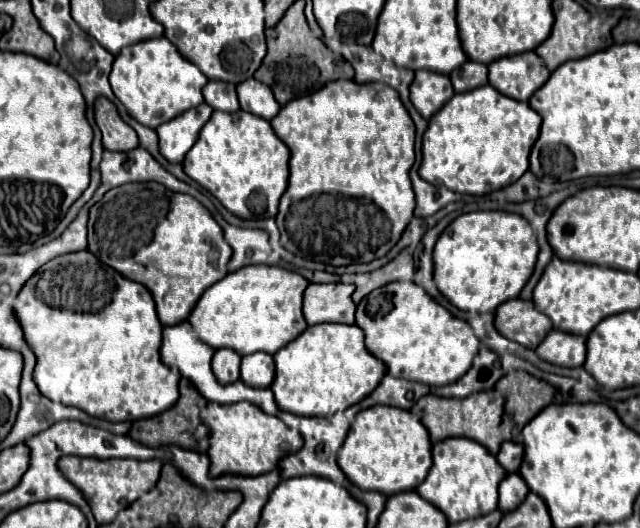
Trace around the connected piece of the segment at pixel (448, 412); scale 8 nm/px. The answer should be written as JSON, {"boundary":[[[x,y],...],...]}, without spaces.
{"boundary":[[[495,389],[473,393],[461,401],[427,395],[427,397],[419,399],[417,405],[423,405],[421,423],[427,427],[431,443],[443,441],[447,437],[467,437],[467,439],[479,441],[493,455],[499,451],[499,445],[503,441],[503,437],[499,433],[499,423],[501,423],[501,415],[503,415],[503,395],[497,393]]]}

